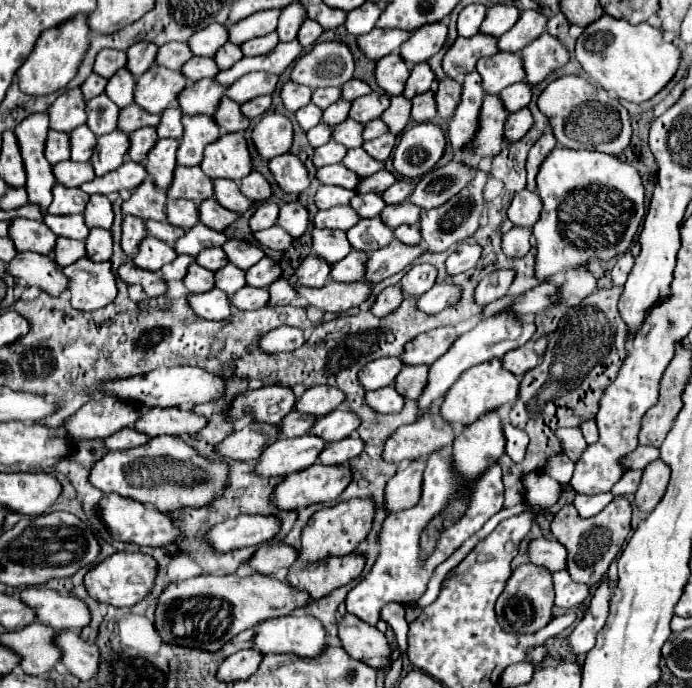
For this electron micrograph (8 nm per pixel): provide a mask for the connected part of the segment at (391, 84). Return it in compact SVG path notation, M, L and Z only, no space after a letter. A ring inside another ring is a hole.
M396 51L390 53L390 55L386 55L386 57L382 57L382 59L378 59L376 83L390 97L402 93L408 75L410 75L410 71L408 71L406 63L402 61L402 57Z

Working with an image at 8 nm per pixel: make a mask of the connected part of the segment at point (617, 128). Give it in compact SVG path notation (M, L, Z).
M562 75L554 79L540 95L538 109L548 117L554 137L560 147L590 149L608 155L618 155L630 145L632 127L630 115L616 97L608 91L592 85L582 75Z

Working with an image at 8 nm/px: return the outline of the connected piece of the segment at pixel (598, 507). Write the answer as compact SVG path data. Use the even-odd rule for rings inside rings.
M602 493L602 495L576 495L574 505L576 505L580 517L592 517L592 515L598 515L612 499L614 499L612 493Z

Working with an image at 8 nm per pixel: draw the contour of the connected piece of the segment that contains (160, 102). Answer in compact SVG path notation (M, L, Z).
M152 65L142 77L136 79L134 103L148 113L162 113L174 105L178 93L186 87L186 77L180 71L170 71L160 65Z

